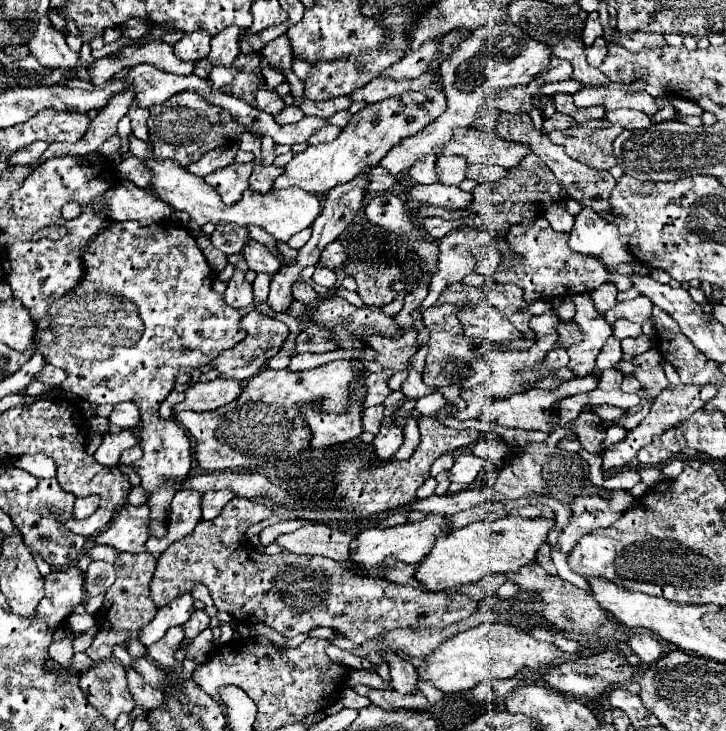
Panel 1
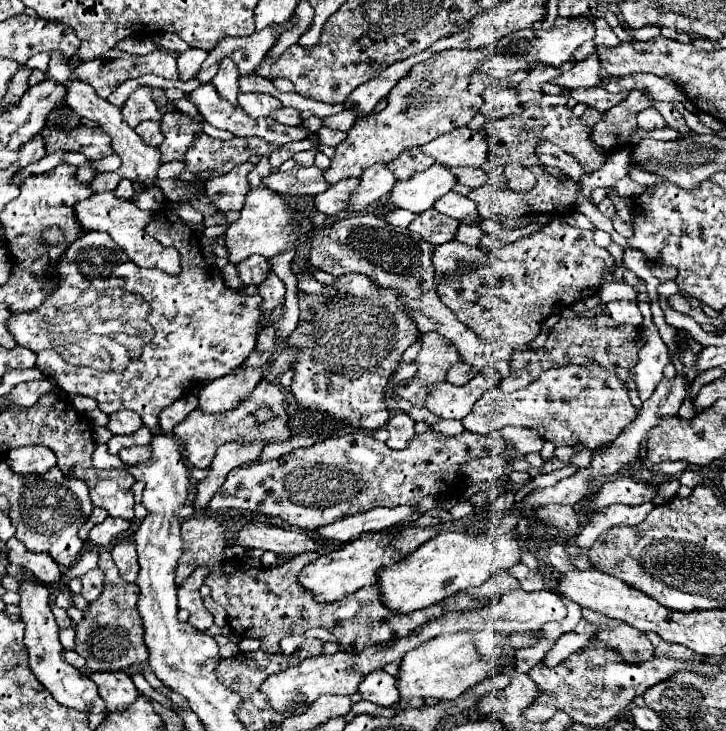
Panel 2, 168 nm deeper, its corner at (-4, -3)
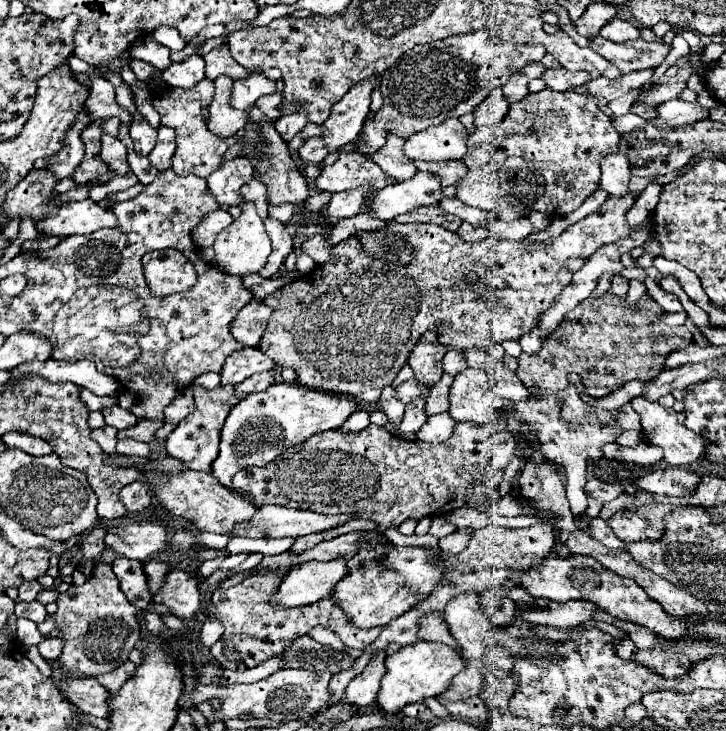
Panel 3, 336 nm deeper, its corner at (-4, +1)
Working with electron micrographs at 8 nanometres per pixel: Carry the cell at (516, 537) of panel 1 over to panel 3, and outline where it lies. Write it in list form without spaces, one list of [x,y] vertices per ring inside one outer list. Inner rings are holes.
[[[393,546],[387,552],[385,562],[377,562],[381,556],[379,550],[359,550],[353,558],[347,560],[347,574],[337,582],[333,590],[333,600],[347,614],[349,622],[359,628],[385,626],[393,618],[405,614],[417,602],[427,598],[435,584],[441,580],[441,566],[447,558],[441,558],[433,564],[433,552],[425,548],[405,548]]]

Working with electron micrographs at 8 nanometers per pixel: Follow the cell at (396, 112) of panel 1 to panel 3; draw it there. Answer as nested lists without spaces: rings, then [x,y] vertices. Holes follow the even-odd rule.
[[[477,30],[471,34],[449,36],[449,38],[439,40],[439,42],[429,42],[429,44],[421,44],[421,46],[411,48],[409,52],[405,52],[405,56],[401,56],[401,60],[397,60],[397,64],[393,64],[393,68],[389,68],[387,72],[381,74],[379,90],[383,96],[383,106],[375,114],[373,120],[365,122],[363,132],[361,132],[363,142],[359,144],[357,152],[361,152],[363,156],[377,152],[385,144],[383,134],[395,134],[395,136],[407,138],[415,132],[425,130],[427,126],[441,124],[447,118],[459,118],[463,114],[473,112],[475,106],[485,96],[489,96],[493,88],[503,86],[509,80],[509,76],[513,76],[517,70],[521,70],[529,62],[539,62],[545,54],[547,54],[545,46],[541,46],[541,44],[503,42],[495,34],[491,34],[489,30]]]

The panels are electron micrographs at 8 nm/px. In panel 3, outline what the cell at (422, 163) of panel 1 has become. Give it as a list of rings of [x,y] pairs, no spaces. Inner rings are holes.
[[[389,134],[385,146],[381,150],[377,150],[373,156],[369,156],[375,164],[379,164],[379,168],[387,176],[391,176],[399,182],[409,180],[417,172],[413,162],[403,154],[403,142],[405,142],[403,138],[397,138],[397,136]]]

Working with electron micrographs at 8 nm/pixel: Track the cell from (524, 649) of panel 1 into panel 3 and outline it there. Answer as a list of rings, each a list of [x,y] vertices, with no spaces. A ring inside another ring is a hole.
[[[417,642],[413,646],[403,646],[399,652],[389,654],[385,660],[385,676],[381,678],[381,688],[377,696],[377,704],[389,712],[395,714],[407,704],[423,702],[429,696],[439,696],[449,688],[449,682],[453,676],[457,676],[465,662],[453,648],[447,648],[441,642]]]

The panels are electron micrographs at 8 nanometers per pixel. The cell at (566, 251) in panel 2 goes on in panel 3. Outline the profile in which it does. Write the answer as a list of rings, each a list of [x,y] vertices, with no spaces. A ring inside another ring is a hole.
[[[627,192],[621,198],[609,196],[593,214],[569,226],[561,236],[539,244],[509,242],[499,238],[465,242],[455,232],[435,224],[399,224],[393,220],[385,226],[385,230],[403,234],[405,240],[409,240],[409,246],[413,248],[413,260],[409,264],[399,266],[371,260],[371,256],[359,246],[361,242],[357,236],[337,244],[329,264],[315,266],[313,272],[301,274],[299,280],[285,284],[265,298],[265,304],[273,308],[273,316],[269,316],[269,324],[257,348],[275,360],[277,366],[295,368],[297,382],[303,386],[335,394],[349,394],[367,404],[375,404],[381,398],[381,390],[391,386],[399,370],[407,364],[409,352],[423,332],[437,332],[437,338],[449,350],[465,350],[487,348],[505,340],[519,340],[523,334],[537,328],[541,314],[549,310],[555,296],[571,284],[573,272],[565,268],[565,262],[569,258],[589,258],[599,246],[627,238],[631,226],[627,224],[625,214],[637,198],[639,194],[635,192]],[[469,272],[477,272],[485,288],[477,288],[473,292],[463,290],[463,280]]]

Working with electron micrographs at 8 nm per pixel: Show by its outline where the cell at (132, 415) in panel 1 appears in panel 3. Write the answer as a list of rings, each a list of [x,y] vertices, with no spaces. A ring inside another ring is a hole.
[[[121,406],[103,408],[101,414],[103,414],[103,418],[105,418],[105,424],[107,424],[107,426],[113,426],[113,428],[117,428],[117,430],[131,428],[133,424],[137,424],[137,416],[133,416],[133,412],[129,412],[129,410],[123,410]]]

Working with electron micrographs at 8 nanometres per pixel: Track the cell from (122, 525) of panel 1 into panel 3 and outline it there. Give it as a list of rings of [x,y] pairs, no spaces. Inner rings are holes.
[[[117,558],[113,562],[113,572],[119,578],[121,592],[129,596],[131,604],[135,604],[139,610],[145,610],[145,604],[149,604],[151,596],[149,596],[143,564],[129,558]]]

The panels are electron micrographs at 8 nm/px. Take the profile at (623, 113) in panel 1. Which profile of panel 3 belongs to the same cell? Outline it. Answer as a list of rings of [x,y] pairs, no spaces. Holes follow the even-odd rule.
[[[669,100],[659,106],[659,118],[651,120],[653,124],[667,124],[667,126],[687,126],[699,120],[707,120],[709,110],[703,108],[699,102],[683,102],[683,100]]]

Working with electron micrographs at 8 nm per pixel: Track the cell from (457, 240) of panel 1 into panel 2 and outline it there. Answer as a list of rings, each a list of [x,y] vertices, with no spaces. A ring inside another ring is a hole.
[[[461,224],[457,230],[455,240],[467,244],[467,246],[477,246],[483,238],[483,228],[479,224]]]

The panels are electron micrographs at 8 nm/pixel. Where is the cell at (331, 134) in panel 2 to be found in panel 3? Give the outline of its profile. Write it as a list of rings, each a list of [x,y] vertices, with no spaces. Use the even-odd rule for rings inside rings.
[[[321,136],[309,138],[309,140],[299,148],[299,156],[301,156],[301,160],[313,162],[313,164],[321,164],[323,158],[327,156],[327,150],[325,150],[325,144],[323,144]]]

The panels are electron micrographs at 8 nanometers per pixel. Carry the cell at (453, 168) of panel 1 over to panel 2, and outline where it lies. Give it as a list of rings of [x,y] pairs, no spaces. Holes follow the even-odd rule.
[[[433,164],[425,172],[397,182],[391,190],[391,200],[395,206],[411,210],[411,212],[425,212],[433,208],[435,200],[447,194],[457,184],[457,178],[451,174],[449,168],[443,164]]]

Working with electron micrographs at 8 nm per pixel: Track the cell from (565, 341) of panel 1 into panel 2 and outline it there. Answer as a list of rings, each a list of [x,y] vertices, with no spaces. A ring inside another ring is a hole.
[[[609,314],[595,318],[561,318],[553,328],[549,328],[547,342],[537,350],[515,350],[511,356],[511,376],[501,382],[503,392],[515,392],[525,388],[531,380],[535,380],[543,370],[565,366],[565,364],[585,364],[587,360],[595,360],[601,366],[615,370],[615,366],[631,368],[637,364],[637,352],[645,344],[645,336],[641,328],[631,324],[617,324]]]

